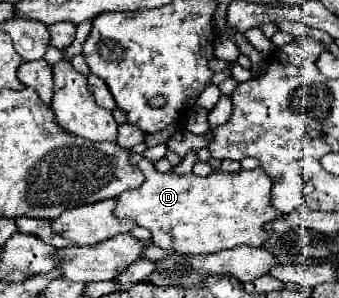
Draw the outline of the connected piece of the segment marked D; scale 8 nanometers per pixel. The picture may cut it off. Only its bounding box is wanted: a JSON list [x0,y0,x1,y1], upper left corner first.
[115,159,281,255]

